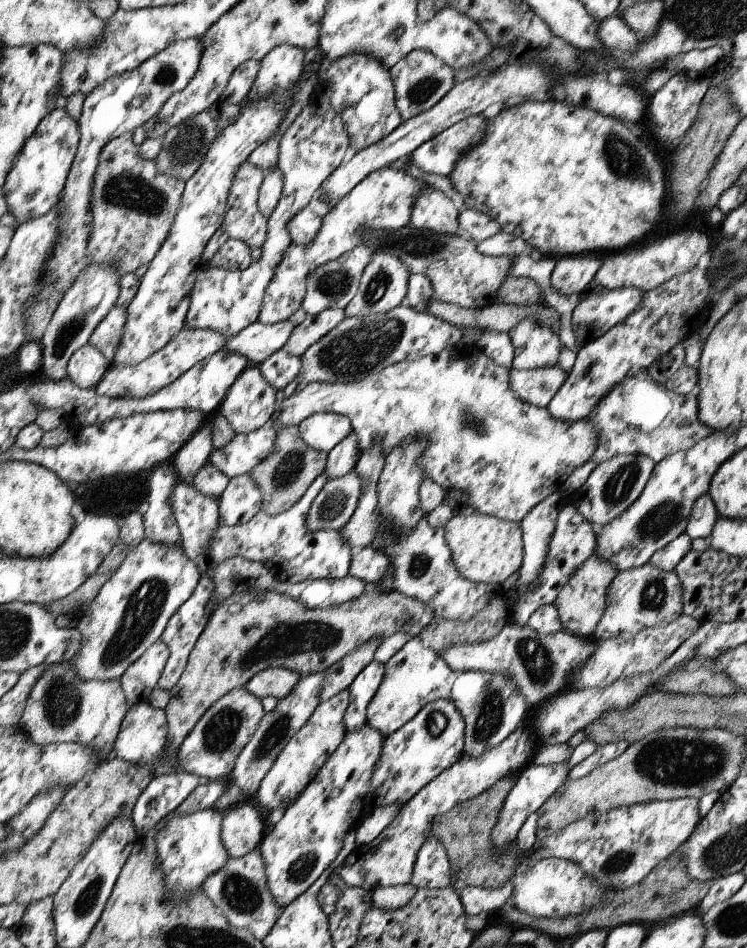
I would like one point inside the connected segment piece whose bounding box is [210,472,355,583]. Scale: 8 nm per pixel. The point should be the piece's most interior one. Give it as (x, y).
(283, 542)

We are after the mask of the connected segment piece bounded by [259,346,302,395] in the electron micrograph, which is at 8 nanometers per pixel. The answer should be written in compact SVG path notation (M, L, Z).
M282 347L259 365L261 375L270 386L274 386L282 395L286 386L296 380L302 368L302 360L299 356L290 356L286 347Z

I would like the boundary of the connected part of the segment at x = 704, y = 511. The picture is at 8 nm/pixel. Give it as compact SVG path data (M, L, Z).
M710 493L702 494L698 500L694 501L692 514L690 514L688 528L686 528L685 533L691 540L694 540L694 538L708 540L712 530L714 530L714 526L716 526L718 517L719 514Z

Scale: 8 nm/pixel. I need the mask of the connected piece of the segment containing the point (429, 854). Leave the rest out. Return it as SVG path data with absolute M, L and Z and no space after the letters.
M433 833L426 836L424 846L418 852L414 872L412 872L412 886L440 890L450 885L452 878L449 860L444 846L436 840Z

